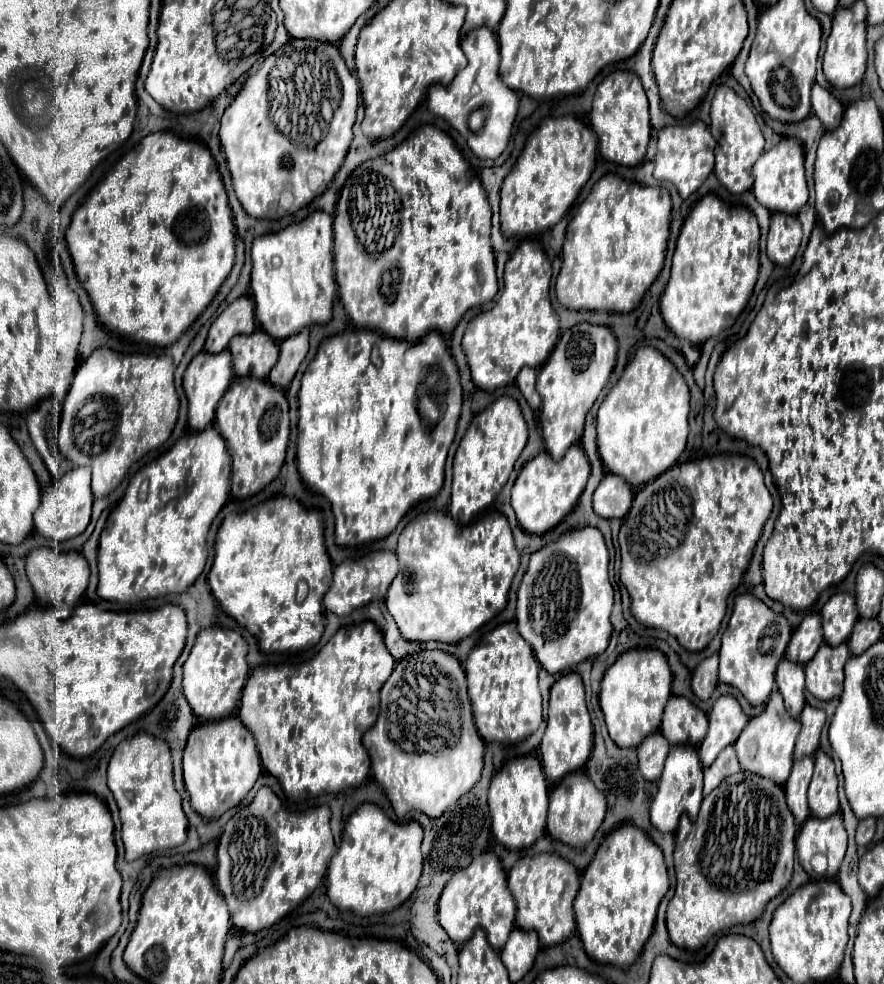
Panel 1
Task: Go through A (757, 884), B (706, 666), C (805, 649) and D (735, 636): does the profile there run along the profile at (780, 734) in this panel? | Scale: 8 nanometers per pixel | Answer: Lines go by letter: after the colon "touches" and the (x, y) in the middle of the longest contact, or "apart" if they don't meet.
A: touches (763, 776)
B: apart
C: apart
D: touches (769, 695)

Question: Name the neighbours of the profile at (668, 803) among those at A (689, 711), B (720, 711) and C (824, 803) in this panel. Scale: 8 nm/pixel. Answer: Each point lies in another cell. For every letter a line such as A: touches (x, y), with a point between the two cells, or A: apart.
A: touches (685, 743)
B: touches (699, 757)
C: apart

